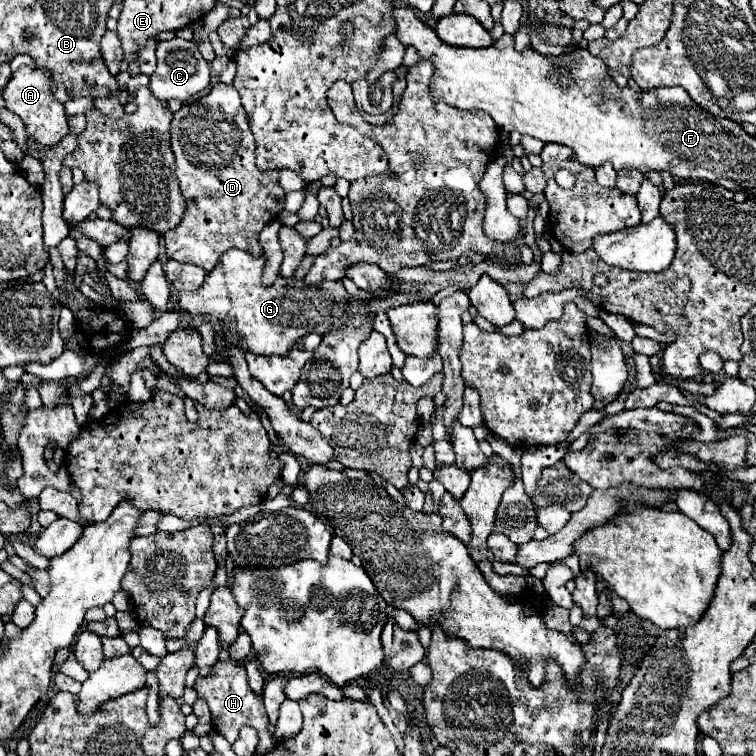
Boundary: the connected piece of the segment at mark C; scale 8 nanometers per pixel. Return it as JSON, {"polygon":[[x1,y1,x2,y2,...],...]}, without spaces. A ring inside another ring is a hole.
{"polygon":[[172,38,166,42,158,42,156,48,158,68,150,76,150,90,160,100,180,100,180,102,194,102,194,96,204,94,210,88,210,64,198,52,198,46,192,40]]}

